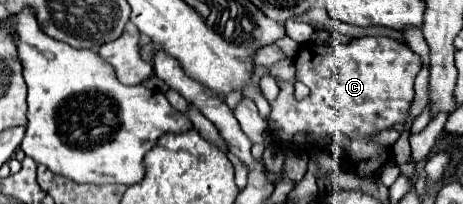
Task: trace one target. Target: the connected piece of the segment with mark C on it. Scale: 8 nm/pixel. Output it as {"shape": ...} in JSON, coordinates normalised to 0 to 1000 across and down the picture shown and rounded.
{"shape":[[[816,176],[816,186],[769,186],[756,216],[730,216],[728,206],[715,221],[689,221],[678,211],[674,225],[652,235],[639,265],[635,324],[639,324],[639,392],[657,402],[670,431],[670,461],[644,500],[635,480],[631,402],[600,392],[605,461],[587,500],[587,549],[583,549],[583,578],[605,627],[605,647],[596,647],[600,686],[622,706],[639,647],[674,647],[687,667],[713,657],[717,696],[721,696],[721,676],[752,667],[756,716],[747,735],[747,755],[752,755],[747,794],[773,794],[773,784],[803,775],[825,745],[825,735],[790,735],[790,667],[799,667],[812,637],[842,627],[855,598],[868,608],[877,588],[881,529],[894,480],[894,392],[898,392],[903,353],[911,343],[911,294],[873,206],[838,186],[838,176]]]}

